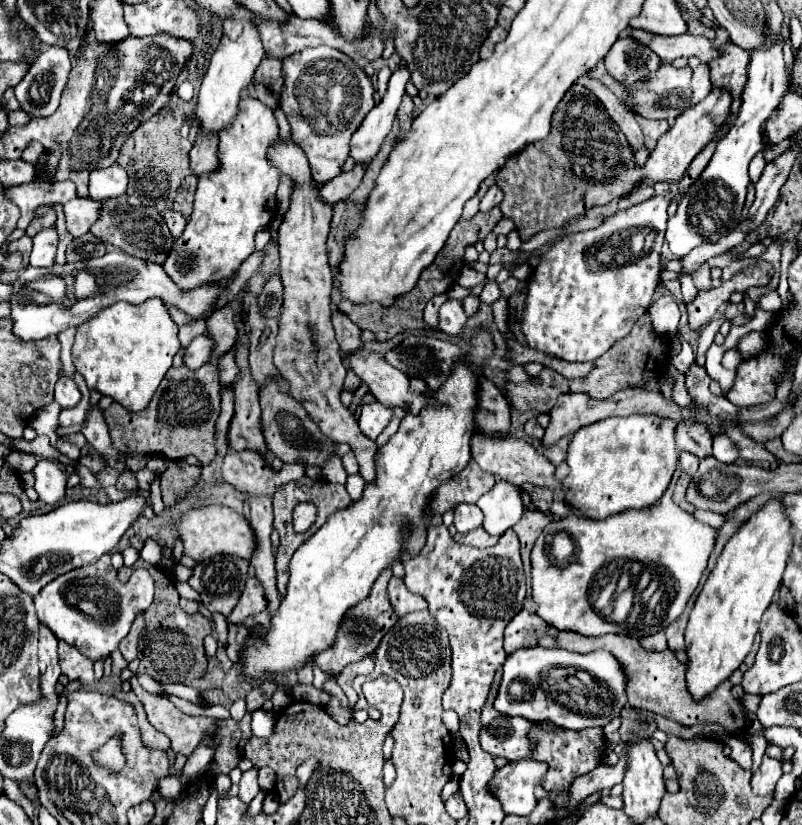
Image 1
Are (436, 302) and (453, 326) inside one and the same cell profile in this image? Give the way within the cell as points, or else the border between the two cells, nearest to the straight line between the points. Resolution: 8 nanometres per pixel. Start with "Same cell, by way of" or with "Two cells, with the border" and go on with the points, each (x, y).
Two cells, with the border (439, 330), (439, 309), (440, 306), (442, 306), (442, 304), (447, 300), (447, 298)

